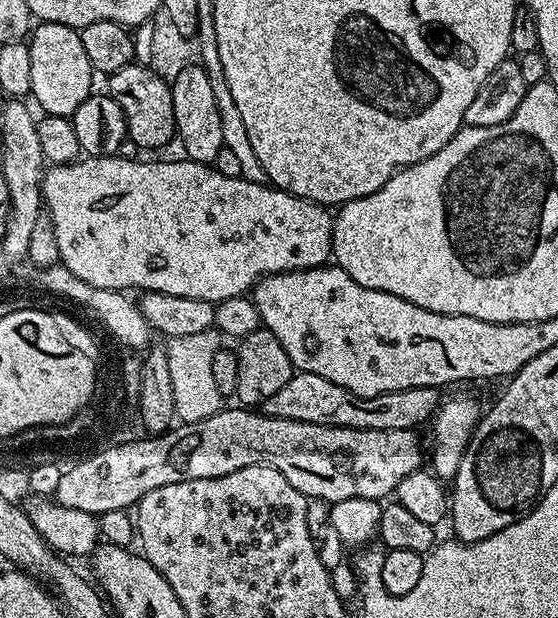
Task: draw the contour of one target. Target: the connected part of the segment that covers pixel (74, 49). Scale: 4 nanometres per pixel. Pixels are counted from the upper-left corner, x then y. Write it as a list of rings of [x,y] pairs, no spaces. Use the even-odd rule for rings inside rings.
[[[38,23],[32,29],[31,35],[27,40],[29,53],[31,54],[31,96],[37,99],[36,107],[42,113],[51,116],[68,116],[72,117],[75,110],[79,110],[79,106],[94,91],[93,79],[95,73],[91,62],[87,58],[87,50],[83,50],[83,42],[81,41],[81,33],[76,28],[68,28],[62,24],[46,24]]]

